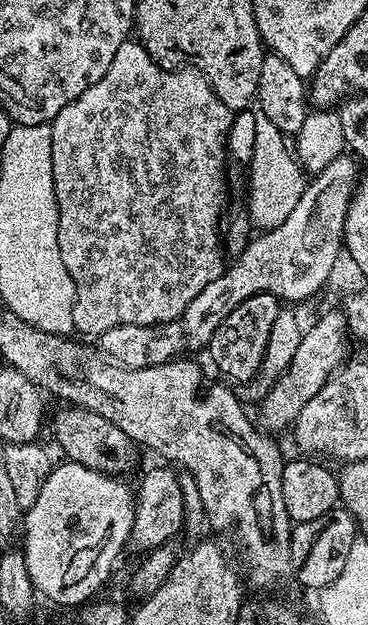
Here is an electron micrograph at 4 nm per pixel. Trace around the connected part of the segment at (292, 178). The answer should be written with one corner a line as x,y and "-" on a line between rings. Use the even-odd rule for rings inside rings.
256,115
254,125
254,153
246,164
248,171
248,208
246,214
251,226
256,229
280,227
294,205
298,205
298,197
302,197
306,186
306,174
296,164
294,156
288,152
289,140
270,121
270,117

